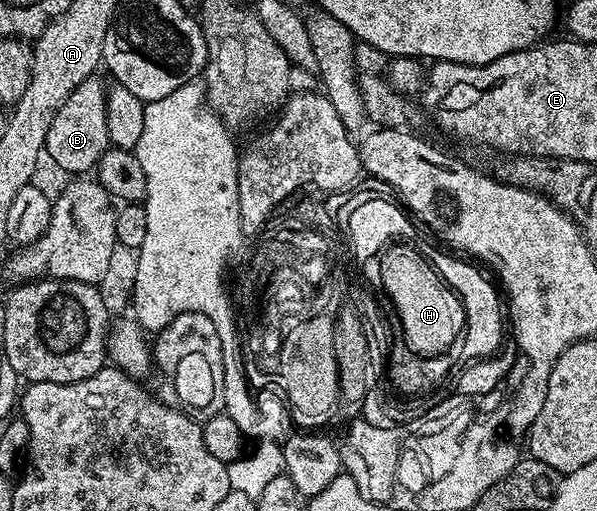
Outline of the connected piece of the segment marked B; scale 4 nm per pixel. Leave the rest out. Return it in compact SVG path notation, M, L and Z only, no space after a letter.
M98 77L80 81L76 89L60 105L56 117L52 117L52 125L48 125L45 154L62 171L71 171L74 177L81 176L89 169L97 168L100 157L110 150L112 144L108 135L108 117L106 116L107 88L102 87Z

